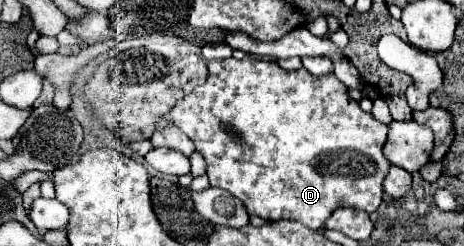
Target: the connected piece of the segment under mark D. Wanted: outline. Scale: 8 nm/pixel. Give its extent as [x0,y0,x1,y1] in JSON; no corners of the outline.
[158,54,390,230]

